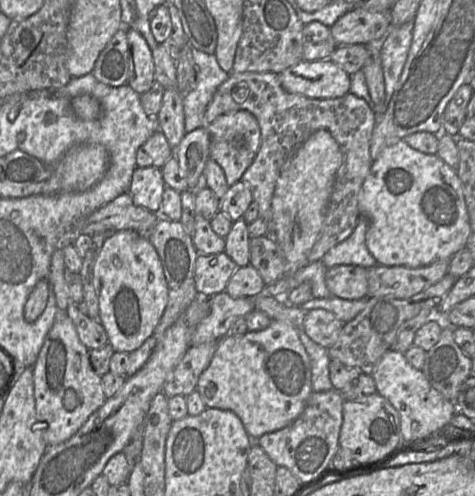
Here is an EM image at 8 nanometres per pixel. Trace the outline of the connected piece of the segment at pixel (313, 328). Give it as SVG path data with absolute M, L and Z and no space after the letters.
M318 308L306 312L302 329L312 341L328 349L336 342L343 325L333 313Z

